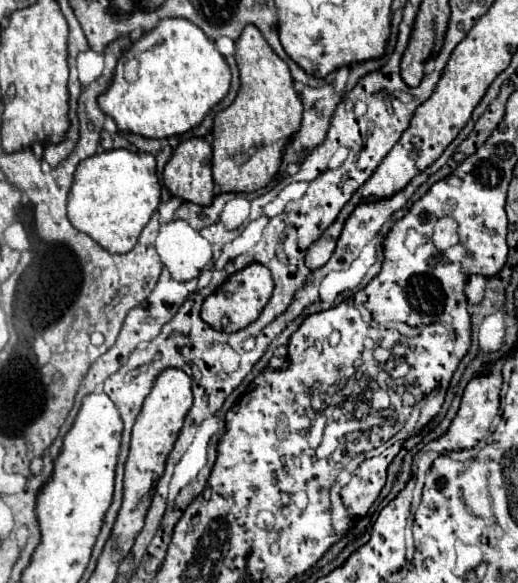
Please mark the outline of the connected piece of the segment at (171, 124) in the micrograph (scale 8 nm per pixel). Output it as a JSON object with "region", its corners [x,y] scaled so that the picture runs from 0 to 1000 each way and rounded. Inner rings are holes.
{"region":[[[319,31],[237,89],[214,144],[191,161],[187,178],[237,226],[261,226],[280,237],[326,237],[384,216],[403,189],[434,168],[442,144],[442,113],[392,51],[357,31]],[[253,99],[268,106],[264,141],[241,137],[239,110]]]}

